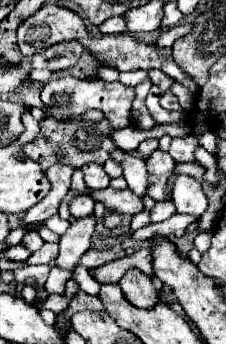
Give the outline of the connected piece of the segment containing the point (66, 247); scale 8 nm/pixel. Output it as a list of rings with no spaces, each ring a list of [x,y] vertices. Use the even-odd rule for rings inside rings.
[[[96,216],[78,218],[70,224],[66,234],[60,238],[60,256],[56,258],[58,268],[74,268],[80,256],[90,248],[90,240],[96,228]]]

